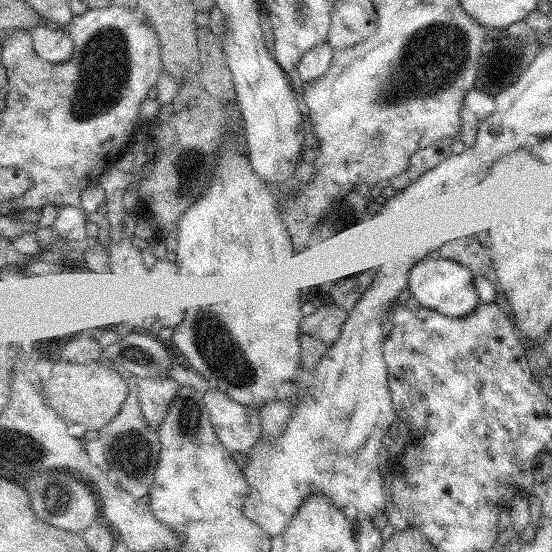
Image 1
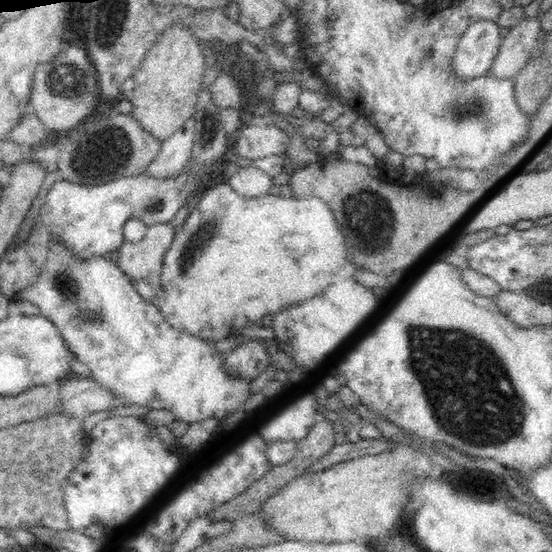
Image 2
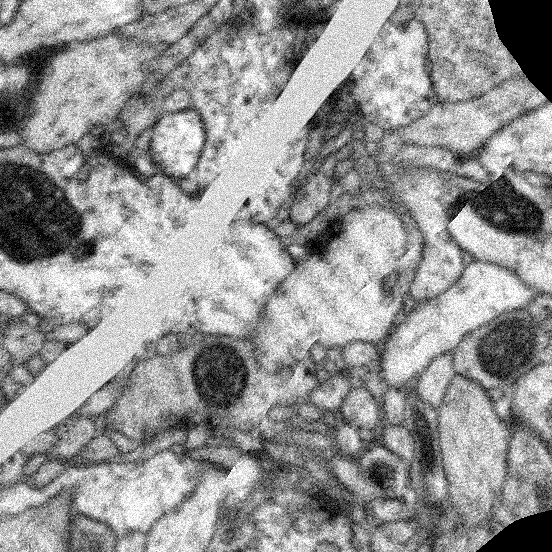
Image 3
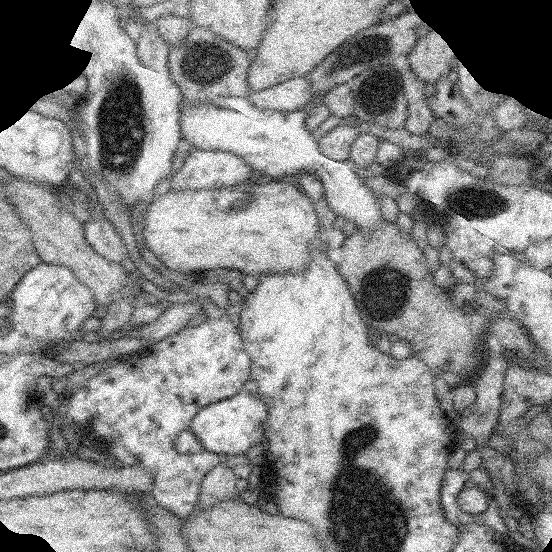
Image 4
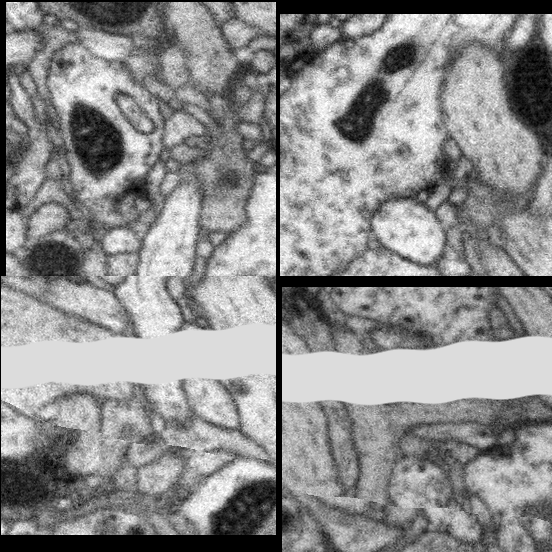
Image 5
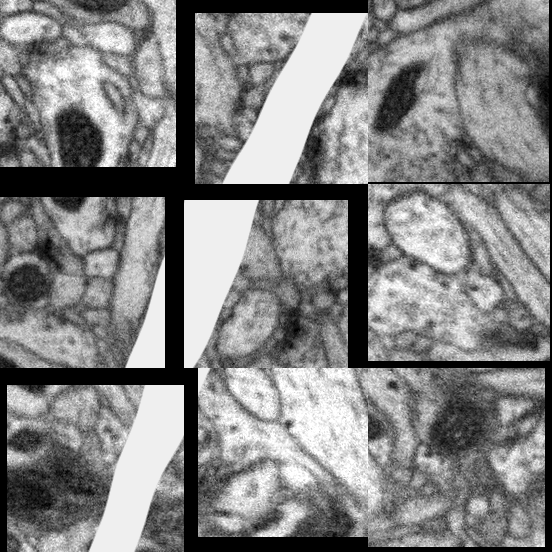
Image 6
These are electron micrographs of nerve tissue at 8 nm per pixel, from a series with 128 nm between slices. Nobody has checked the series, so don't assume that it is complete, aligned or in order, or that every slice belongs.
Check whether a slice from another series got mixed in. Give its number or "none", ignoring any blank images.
none

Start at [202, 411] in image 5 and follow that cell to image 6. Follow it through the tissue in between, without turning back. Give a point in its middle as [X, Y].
[244, 377]

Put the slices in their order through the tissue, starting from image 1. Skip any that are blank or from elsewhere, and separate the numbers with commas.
1, 2, 3, 4, 5, 6

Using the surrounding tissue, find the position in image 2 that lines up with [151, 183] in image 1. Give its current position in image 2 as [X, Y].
[347, 164]

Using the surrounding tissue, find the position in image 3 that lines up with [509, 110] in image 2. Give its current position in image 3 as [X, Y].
[112, 524]

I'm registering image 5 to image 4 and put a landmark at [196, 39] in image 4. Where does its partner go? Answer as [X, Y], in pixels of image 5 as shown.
[141, 464]

